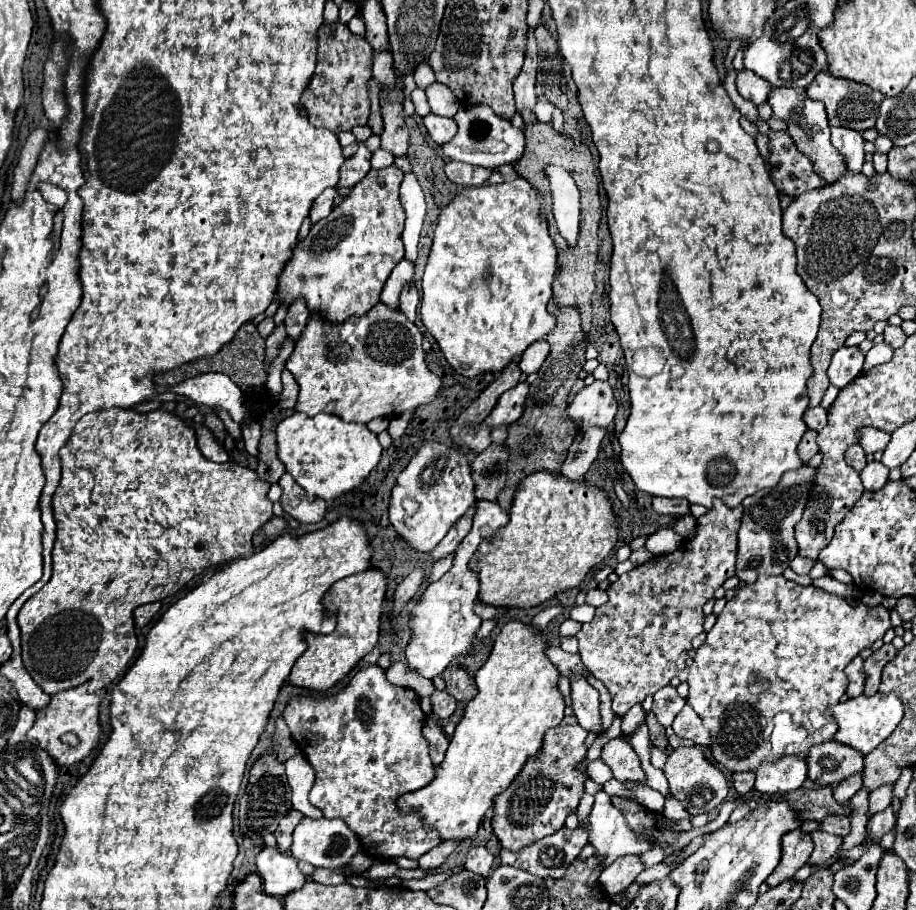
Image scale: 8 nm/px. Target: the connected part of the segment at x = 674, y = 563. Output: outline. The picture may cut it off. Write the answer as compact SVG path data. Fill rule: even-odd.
M717 502L707 514L697 518L697 536L685 540L683 546L671 554L655 556L649 562L635 566L631 572L621 574L617 582L607 588L609 602L599 606L595 618L577 634L579 656L587 670L605 684L613 696L613 712L625 716L625 712L641 704L647 696L653 696L659 688L667 686L683 668L691 650L691 640L703 632L703 604L713 598L713 592L731 576L735 576L737 556L737 530L741 526L743 506L729 508Z

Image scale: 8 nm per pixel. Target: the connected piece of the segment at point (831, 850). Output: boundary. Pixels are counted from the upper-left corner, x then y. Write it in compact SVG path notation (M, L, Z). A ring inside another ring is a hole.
M823 830L813 832L811 834L815 850L809 858L809 866L823 866L825 862L829 862L835 856L835 850L841 846L843 838L841 836L833 836L833 834L825 834Z

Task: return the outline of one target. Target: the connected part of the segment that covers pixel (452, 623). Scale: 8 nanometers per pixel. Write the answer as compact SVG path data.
M485 500L477 502L473 528L459 544L451 570L425 590L425 594L421 596L421 600L413 610L413 618L411 618L413 640L405 650L409 670L415 670L423 678L433 680L435 676L443 674L443 670L451 664L451 660L457 660L457 662L469 660L473 640L475 640L475 630L479 630L481 626L481 618L475 616L473 612L479 580L477 580L477 574L469 568L469 560L475 554L477 546L507 522L509 522L509 512L501 510L497 502L485 502Z

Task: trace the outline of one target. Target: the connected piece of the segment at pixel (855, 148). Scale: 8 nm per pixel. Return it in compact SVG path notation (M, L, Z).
M831 128L831 144L847 158L847 168L853 172L861 172L861 166L865 162L863 152L863 136L861 132L849 130L849 128Z

